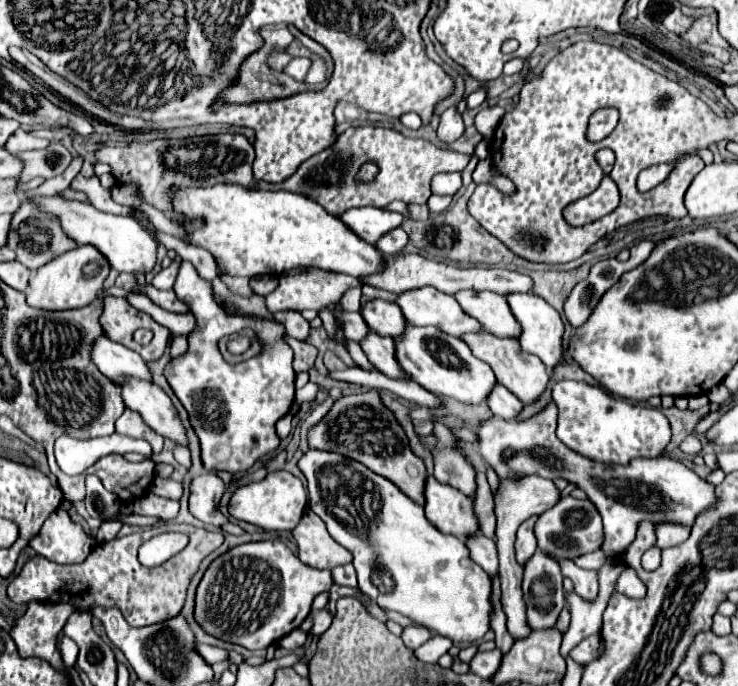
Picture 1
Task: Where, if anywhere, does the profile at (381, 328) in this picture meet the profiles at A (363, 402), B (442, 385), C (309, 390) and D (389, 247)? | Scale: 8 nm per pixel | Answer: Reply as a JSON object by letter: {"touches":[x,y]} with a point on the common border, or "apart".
{"A":"apart","B":{"touches":[403,335]},"C":"apart","D":"apart"}

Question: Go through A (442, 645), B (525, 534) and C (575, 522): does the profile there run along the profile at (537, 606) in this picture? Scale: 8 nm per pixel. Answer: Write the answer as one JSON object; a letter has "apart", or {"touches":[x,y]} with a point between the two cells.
{"A":"apart","B":{"touches":[530,556]},"C":{"touches":[551,554]}}

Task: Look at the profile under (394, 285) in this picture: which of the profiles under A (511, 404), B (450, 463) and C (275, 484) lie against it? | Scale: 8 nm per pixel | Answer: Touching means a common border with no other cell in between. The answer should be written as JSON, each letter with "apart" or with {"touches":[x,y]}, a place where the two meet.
{"A":"apart","B":"apart","C":"apart"}

